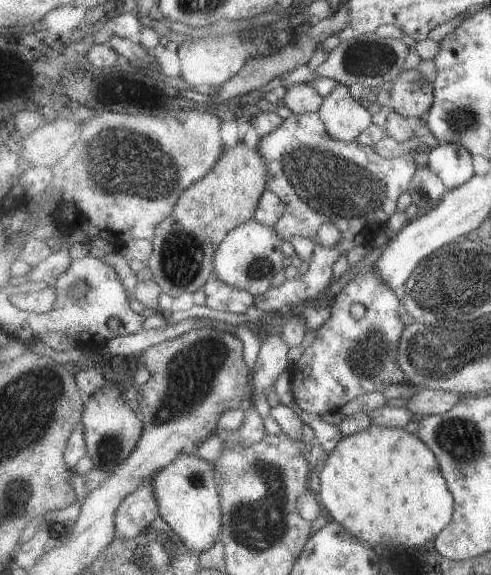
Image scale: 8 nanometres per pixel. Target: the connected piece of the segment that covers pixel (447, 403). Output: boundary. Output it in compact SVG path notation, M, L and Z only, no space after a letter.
M420 389L414 396L406 400L406 406L414 414L427 417L448 412L460 402L460 396L455 392L446 392L436 389Z

